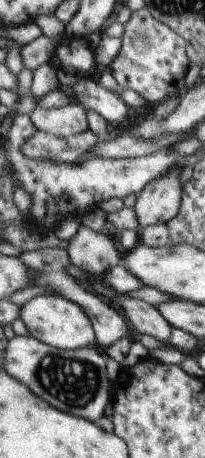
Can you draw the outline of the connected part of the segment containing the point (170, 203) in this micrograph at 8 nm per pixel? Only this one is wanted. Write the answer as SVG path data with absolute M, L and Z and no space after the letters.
M174 166L168 174L148 183L136 198L134 212L140 228L166 224L180 212L182 200L180 170Z

